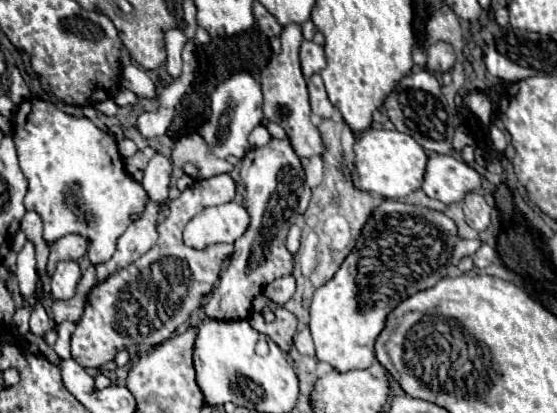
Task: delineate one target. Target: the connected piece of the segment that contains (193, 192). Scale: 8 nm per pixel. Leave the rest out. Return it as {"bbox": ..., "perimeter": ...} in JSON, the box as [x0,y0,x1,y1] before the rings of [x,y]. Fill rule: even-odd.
{"bbox":[71,174,235,368],"perimeter":[[[219,174],[209,180],[195,180],[193,186],[183,190],[177,200],[171,200],[167,218],[157,224],[159,244],[155,244],[139,260],[135,260],[129,266],[121,268],[119,272],[111,274],[105,282],[99,282],[97,286],[93,286],[91,292],[87,294],[83,316],[77,322],[77,328],[71,338],[71,356],[79,366],[101,368],[103,364],[111,362],[117,352],[121,352],[121,350],[133,352],[133,350],[137,350],[137,346],[147,346],[147,350],[153,350],[163,340],[171,338],[173,332],[191,316],[191,312],[195,308],[199,308],[201,298],[213,290],[213,284],[219,278],[219,270],[221,270],[225,258],[233,252],[233,244],[215,244],[207,250],[193,250],[183,244],[181,232],[183,232],[183,226],[205,206],[227,204],[227,202],[233,202],[233,198],[235,198],[233,178],[229,174]]]}

